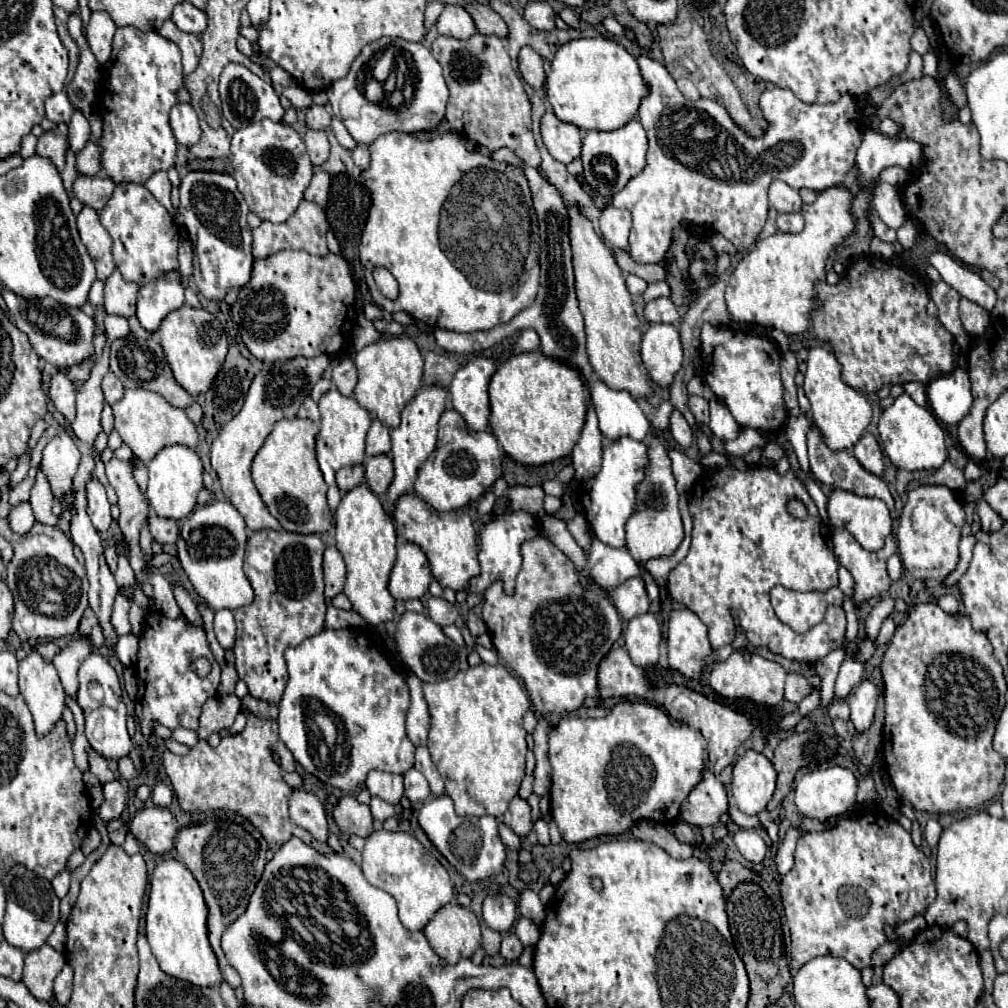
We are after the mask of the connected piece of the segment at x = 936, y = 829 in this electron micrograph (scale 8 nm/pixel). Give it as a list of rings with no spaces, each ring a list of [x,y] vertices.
[[[931,818],[927,824],[925,824],[925,830],[923,830],[923,836],[925,836],[925,840],[929,842],[929,846],[937,846],[937,840],[939,840],[939,836],[941,836],[941,824],[937,822],[937,818]]]

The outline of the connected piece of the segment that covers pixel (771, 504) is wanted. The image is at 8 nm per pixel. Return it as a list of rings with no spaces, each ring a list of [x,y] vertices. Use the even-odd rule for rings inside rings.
[[[751,466],[747,472],[741,472],[735,468],[721,468],[715,474],[705,474],[691,486],[689,512],[693,514],[693,522],[695,522],[691,546],[685,560],[671,570],[667,578],[667,590],[675,602],[687,606],[703,620],[703,624],[709,628],[709,640],[715,650],[725,644],[731,644],[735,638],[735,622],[731,618],[729,608],[735,608],[741,628],[747,632],[747,640],[751,646],[767,646],[771,652],[783,654],[785,658],[791,658],[791,660],[817,662],[825,658],[831,650],[843,644],[845,610],[841,606],[829,606],[821,624],[799,634],[789,626],[785,626],[777,618],[773,606],[769,604],[769,592],[777,584],[783,584],[785,588],[797,590],[797,592],[809,592],[809,590],[827,592],[829,588],[839,584],[831,532],[827,526],[823,532],[823,520],[817,512],[817,506],[807,494],[805,486],[795,478],[793,470],[781,476],[771,466],[769,468]],[[791,496],[805,502],[809,510],[807,520],[797,520],[787,514],[787,500]]]

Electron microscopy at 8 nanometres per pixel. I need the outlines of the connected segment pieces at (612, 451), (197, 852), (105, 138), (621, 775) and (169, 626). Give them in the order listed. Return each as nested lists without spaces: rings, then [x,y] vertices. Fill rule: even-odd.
[[[619,438],[605,442],[603,466],[591,480],[584,483],[581,495],[585,518],[597,540],[613,548],[625,548],[625,522],[633,514],[635,484],[643,480],[643,466],[647,464],[647,446],[633,438]]]
[[[207,822],[201,826],[183,828],[175,840],[175,848],[177,848],[177,858],[193,874],[207,902],[207,910],[209,910],[207,932],[209,932],[211,948],[219,960],[221,974],[229,986],[237,988],[241,986],[241,978],[237,970],[227,962],[219,940],[223,930],[227,928],[227,922],[235,920],[247,908],[247,898],[251,896],[251,890],[259,882],[265,868],[265,854],[249,832],[245,832],[239,824],[231,824],[231,822]]]
[[[135,26],[117,28],[113,38],[113,52],[105,68],[101,86],[97,90],[97,114],[103,120],[103,132],[97,140],[101,150],[101,168],[115,184],[145,184],[155,172],[169,170],[175,164],[177,140],[169,126],[169,112],[177,104],[177,90],[183,88],[181,52],[175,42],[163,38],[159,32],[141,32]]]
[[[619,702],[605,718],[567,718],[567,720],[561,720],[555,728],[551,728],[551,732],[549,732],[549,760],[553,766],[553,772],[551,772],[551,818],[557,822],[559,832],[567,842],[579,844],[583,840],[597,838],[603,834],[621,834],[631,828],[635,818],[647,818],[647,820],[661,822],[661,824],[671,824],[673,820],[677,820],[681,802],[689,796],[689,792],[701,780],[701,772],[707,764],[707,742],[699,730],[691,730],[685,724],[673,726],[673,722],[665,714],[665,710],[661,710],[659,706],[655,706],[651,702]]]
[[[152,611],[152,614],[148,616],[144,624],[147,628],[139,638],[139,646],[143,646],[143,654],[147,656],[147,658],[139,658],[137,662],[139,692],[135,698],[135,714],[141,720],[139,724],[147,734],[151,732],[153,720],[159,720],[163,726],[171,730],[175,728],[197,730],[201,706],[205,704],[207,698],[217,694],[217,686],[221,678],[221,666],[215,662],[211,654],[211,648],[205,636],[205,628],[187,622],[185,616],[171,620],[157,611]],[[201,656],[209,658],[213,666],[211,674],[205,678],[199,678],[189,668],[191,660],[201,658]]]

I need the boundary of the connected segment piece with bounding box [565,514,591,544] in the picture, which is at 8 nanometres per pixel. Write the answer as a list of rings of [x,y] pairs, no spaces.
[[[573,516],[571,520],[565,520],[565,524],[567,524],[567,528],[569,528],[569,532],[575,536],[575,540],[579,540],[581,544],[587,544],[589,542],[589,534],[587,534],[587,522],[585,522],[585,518],[583,516]]]

